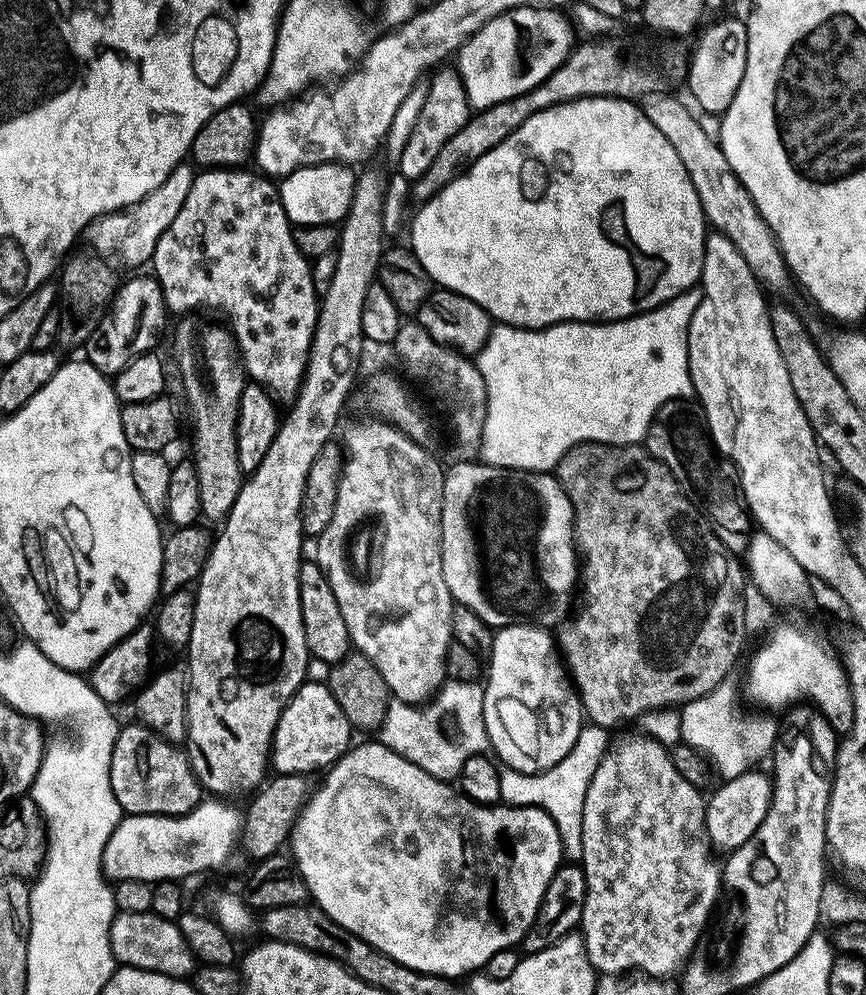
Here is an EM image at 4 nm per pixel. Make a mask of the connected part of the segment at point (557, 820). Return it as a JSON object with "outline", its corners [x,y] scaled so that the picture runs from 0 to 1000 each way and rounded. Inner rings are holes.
{"outline":[[[674,730],[658,758],[628,776],[599,776],[585,770],[577,772],[577,804],[587,810],[625,812],[635,818],[640,830],[644,830],[651,860],[661,866],[669,866],[672,862],[672,810],[677,806],[677,794],[681,794],[681,782],[686,782],[686,774],[691,774],[691,766],[695,766],[703,747],[703,733]]]}

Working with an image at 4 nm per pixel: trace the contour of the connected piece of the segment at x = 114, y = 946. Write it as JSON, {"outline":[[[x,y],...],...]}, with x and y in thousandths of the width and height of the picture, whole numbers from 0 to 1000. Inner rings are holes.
{"outline":[[[135,916],[125,938],[127,955],[132,959],[135,970],[174,977],[189,977],[193,981],[204,983],[221,982],[227,972],[229,966],[222,960],[219,951],[215,951],[215,943],[210,943],[210,935],[204,926],[193,925],[177,917],[145,919]]]}

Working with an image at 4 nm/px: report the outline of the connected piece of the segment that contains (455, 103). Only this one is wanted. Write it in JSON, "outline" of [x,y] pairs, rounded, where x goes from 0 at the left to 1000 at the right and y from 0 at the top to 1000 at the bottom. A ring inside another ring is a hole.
{"outline":[[[517,66],[509,67],[493,85],[494,94],[492,104],[487,107],[487,115],[483,115],[483,123],[473,135],[473,143],[469,143],[469,151],[464,151],[460,162],[462,173],[471,183],[480,181],[487,175],[492,175],[492,171],[497,171],[510,147],[515,147],[515,143],[520,143],[520,139],[524,139],[524,135],[529,135],[529,131],[538,127],[543,116],[540,95],[531,80],[530,71],[522,69],[521,72]]]}

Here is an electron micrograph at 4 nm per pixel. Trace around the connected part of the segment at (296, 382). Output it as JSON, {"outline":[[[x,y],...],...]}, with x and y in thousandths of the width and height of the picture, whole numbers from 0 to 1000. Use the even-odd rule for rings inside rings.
{"outline":[[[242,169],[227,172],[224,187],[219,187],[219,195],[215,195],[215,203],[210,203],[210,211],[206,211],[206,219],[201,219],[201,223],[196,223],[196,227],[192,227],[192,235],[187,235],[187,239],[182,239],[182,247],[176,256],[173,269],[181,283],[187,287],[187,295],[195,315],[222,316],[225,315],[222,314],[225,310],[246,310],[247,313],[255,314],[263,321],[261,326],[271,341],[276,357],[279,359],[279,369],[285,381],[308,390],[315,402],[336,404],[342,401],[342,396],[346,393],[346,385],[351,383],[351,374],[356,371],[356,354],[360,351],[363,332],[370,316],[370,297],[363,287],[359,264],[342,246],[339,226],[333,220],[330,211],[326,207],[320,186],[299,172],[282,172],[286,171]]]}

